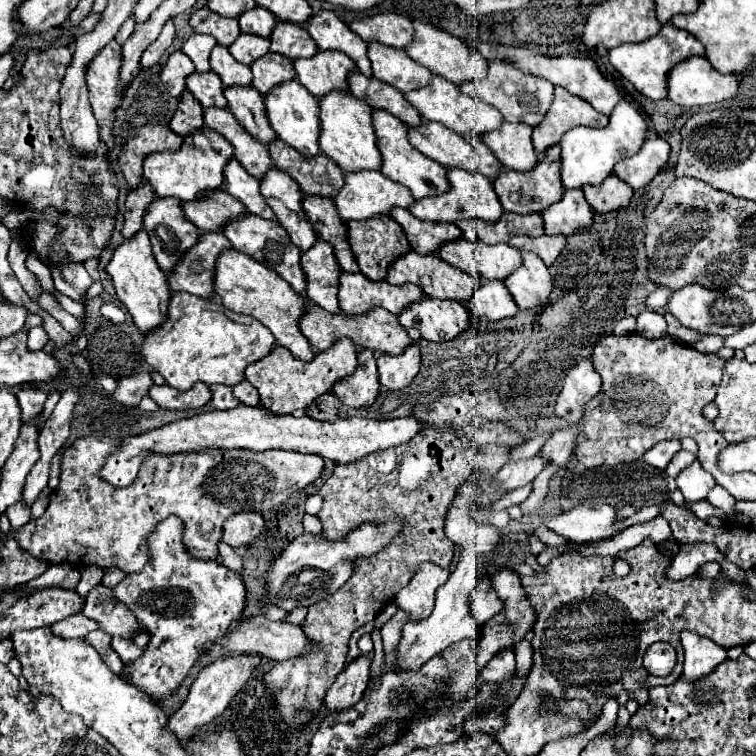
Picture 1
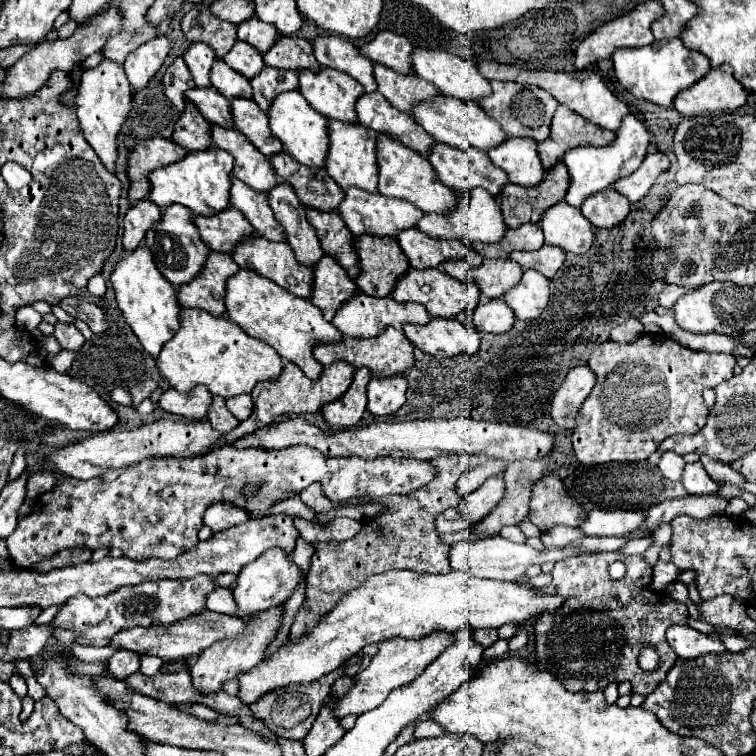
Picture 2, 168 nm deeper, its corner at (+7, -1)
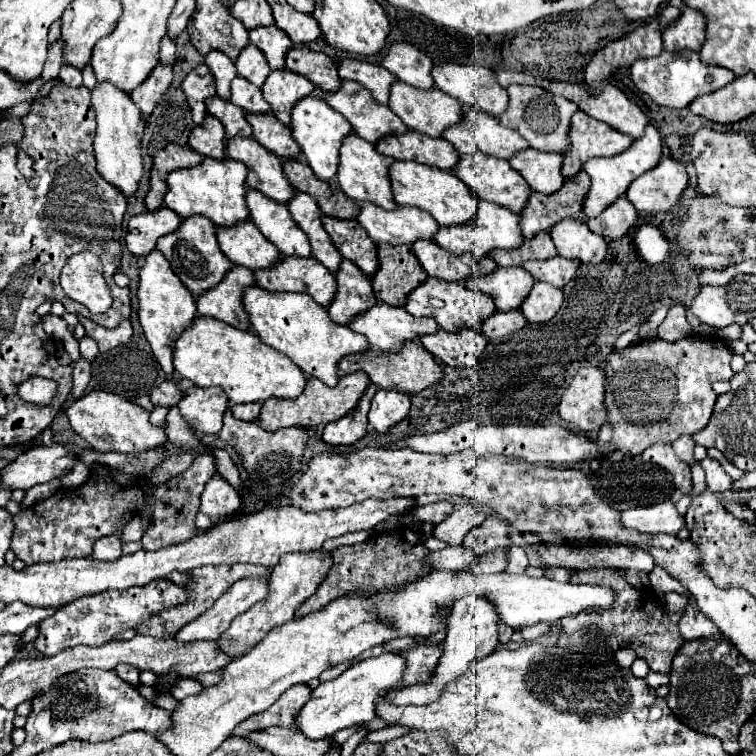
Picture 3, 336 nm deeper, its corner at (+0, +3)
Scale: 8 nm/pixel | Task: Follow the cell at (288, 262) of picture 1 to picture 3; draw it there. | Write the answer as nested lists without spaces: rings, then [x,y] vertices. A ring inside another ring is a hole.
[[[281,256],[281,260],[277,264],[273,264],[271,268],[259,268],[253,270],[255,276],[255,284],[271,290],[271,292],[307,292],[315,302],[319,302],[321,306],[329,306],[333,296],[335,296],[335,276],[321,266],[313,256],[309,258],[301,258],[301,256]]]

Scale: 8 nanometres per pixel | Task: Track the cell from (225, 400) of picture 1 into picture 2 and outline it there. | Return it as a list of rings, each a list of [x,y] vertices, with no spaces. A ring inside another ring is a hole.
[[[214,396],[212,406],[210,406],[210,410],[208,410],[208,420],[210,420],[212,428],[218,430],[220,434],[230,432],[230,430],[234,430],[234,428],[240,424],[240,422],[228,412],[226,400],[220,398],[220,396]]]

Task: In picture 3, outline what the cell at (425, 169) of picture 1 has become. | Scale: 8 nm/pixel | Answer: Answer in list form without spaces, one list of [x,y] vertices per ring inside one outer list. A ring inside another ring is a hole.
[[[395,160],[393,166],[389,168],[389,178],[391,178],[391,188],[397,204],[409,204],[409,206],[427,210],[439,222],[439,226],[447,222],[459,222],[459,224],[469,222],[477,212],[479,198],[465,184],[461,184],[457,176],[453,176],[447,170],[437,170],[433,166],[425,166],[417,162]]]

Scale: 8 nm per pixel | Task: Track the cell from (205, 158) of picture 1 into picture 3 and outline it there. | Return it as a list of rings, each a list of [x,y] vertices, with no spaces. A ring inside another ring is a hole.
[[[205,156],[203,162],[193,168],[181,168],[181,170],[169,172],[165,206],[177,212],[181,218],[201,214],[201,216],[207,216],[217,226],[233,226],[249,218],[249,208],[245,202],[245,194],[247,194],[245,176],[247,176],[245,164],[233,158],[213,160]]]

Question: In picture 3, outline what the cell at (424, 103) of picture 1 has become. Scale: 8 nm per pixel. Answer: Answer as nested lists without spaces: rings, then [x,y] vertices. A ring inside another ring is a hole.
[[[469,108],[463,112],[463,118],[457,126],[451,126],[443,132],[443,138],[449,140],[457,150],[459,130],[463,124],[471,131],[479,150],[491,156],[499,156],[503,160],[509,160],[513,152],[519,152],[521,148],[529,146],[525,144],[525,138],[521,138],[517,132],[501,126],[497,118],[485,114],[479,108]]]

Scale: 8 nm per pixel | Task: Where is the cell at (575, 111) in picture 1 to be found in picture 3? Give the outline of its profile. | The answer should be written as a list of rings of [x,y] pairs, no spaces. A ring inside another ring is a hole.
[[[575,112],[569,130],[569,148],[563,154],[561,174],[565,178],[575,176],[581,164],[593,156],[615,156],[629,148],[631,136],[625,136],[607,124],[589,118],[585,112]]]

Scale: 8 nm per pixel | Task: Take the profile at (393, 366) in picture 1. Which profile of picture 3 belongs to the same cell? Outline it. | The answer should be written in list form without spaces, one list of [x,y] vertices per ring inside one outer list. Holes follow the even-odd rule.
[[[379,388],[371,400],[369,410],[369,424],[377,432],[387,432],[389,426],[407,418],[411,406],[411,396],[397,390],[383,390]]]

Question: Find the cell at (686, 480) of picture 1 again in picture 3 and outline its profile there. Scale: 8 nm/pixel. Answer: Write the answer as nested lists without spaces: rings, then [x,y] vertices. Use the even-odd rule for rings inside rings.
[[[703,458],[699,464],[701,464],[701,468],[707,474],[707,490],[711,490],[711,492],[725,492],[725,488],[731,488],[733,480],[723,472],[723,468],[721,468],[721,464],[717,460]]]

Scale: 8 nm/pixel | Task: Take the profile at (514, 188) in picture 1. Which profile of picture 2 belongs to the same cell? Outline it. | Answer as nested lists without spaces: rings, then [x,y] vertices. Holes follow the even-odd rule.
[[[558,162],[552,170],[548,170],[544,182],[536,188],[506,184],[498,198],[506,226],[518,228],[526,222],[538,224],[550,206],[564,200],[568,186],[570,176],[562,162]]]

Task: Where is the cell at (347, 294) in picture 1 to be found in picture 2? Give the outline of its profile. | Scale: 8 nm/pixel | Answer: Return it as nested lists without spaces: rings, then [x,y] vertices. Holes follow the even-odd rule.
[[[358,292],[352,300],[348,300],[334,316],[332,324],[344,334],[344,336],[350,336],[350,338],[376,338],[380,336],[388,326],[404,326],[404,324],[428,324],[430,322],[430,316],[426,312],[426,308],[422,308],[422,304],[398,304],[396,300],[392,298],[372,298],[372,296],[366,296],[362,292]]]

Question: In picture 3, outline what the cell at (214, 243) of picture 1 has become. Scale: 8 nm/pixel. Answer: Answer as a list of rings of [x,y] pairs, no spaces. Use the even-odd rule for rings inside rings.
[[[233,266],[221,284],[197,296],[197,312],[227,322],[239,330],[251,330],[249,318],[243,310],[243,288],[251,284],[255,284],[253,272],[245,266]]]

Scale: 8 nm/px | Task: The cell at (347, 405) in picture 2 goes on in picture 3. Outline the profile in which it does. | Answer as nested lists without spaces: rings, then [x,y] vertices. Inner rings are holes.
[[[369,384],[357,406],[345,414],[341,420],[333,420],[323,430],[323,440],[327,444],[353,444],[367,432],[367,412],[369,412],[369,400],[377,392],[375,384]]]

